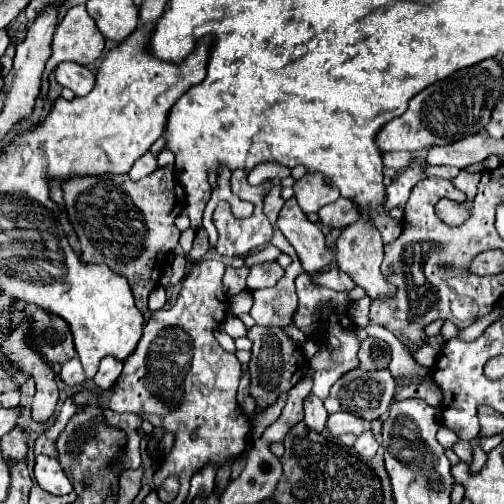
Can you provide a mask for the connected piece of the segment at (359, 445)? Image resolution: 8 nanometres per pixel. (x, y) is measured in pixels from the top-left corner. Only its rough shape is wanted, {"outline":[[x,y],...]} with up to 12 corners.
{"outline":[[369,430],[357,438],[353,448],[363,460],[377,454],[379,444]]}

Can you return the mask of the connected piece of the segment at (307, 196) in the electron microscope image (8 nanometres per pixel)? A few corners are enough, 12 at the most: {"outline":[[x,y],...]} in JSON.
{"outline":[[305,174],[295,182],[295,198],[307,214],[339,198],[323,174]]}

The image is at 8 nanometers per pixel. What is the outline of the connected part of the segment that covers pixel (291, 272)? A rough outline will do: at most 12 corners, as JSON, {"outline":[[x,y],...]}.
{"outline":[[275,226],[271,244],[293,258],[277,286],[253,292],[249,314],[261,326],[291,324],[293,280],[303,272]]}

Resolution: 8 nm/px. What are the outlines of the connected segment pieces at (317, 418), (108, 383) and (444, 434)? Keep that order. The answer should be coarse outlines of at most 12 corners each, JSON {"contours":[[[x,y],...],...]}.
{"contours":[[[311,394],[303,402],[307,428],[321,432],[327,424],[323,402]],[[103,358],[93,380],[99,388],[117,382],[123,362]],[[441,426],[437,432],[437,440],[451,448],[457,442],[457,434]]]}

